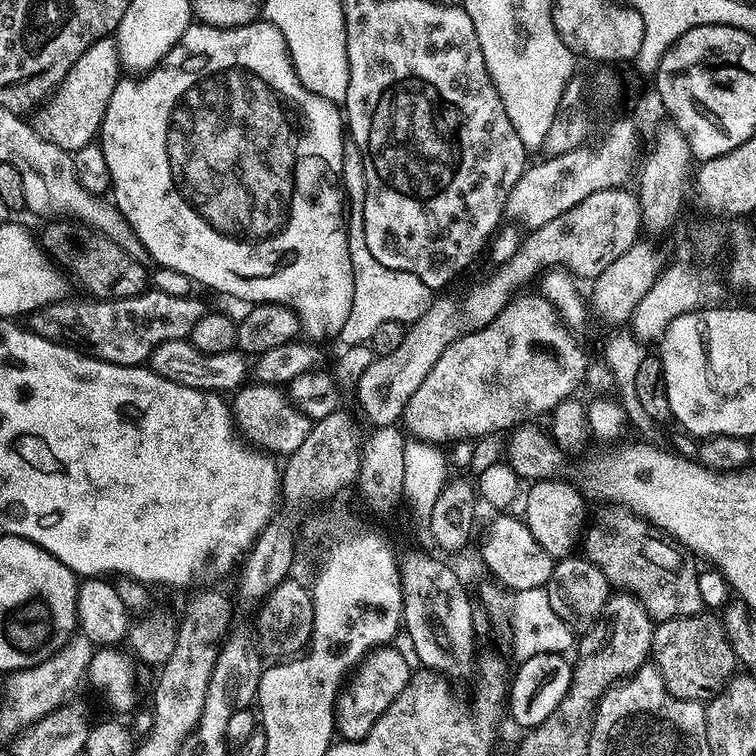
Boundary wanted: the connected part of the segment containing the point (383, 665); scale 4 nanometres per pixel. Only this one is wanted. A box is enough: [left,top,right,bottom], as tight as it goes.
[336,646,414,740]

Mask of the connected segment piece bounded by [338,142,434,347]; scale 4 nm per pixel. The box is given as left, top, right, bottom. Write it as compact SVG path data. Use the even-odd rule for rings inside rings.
M345 143L343 166L340 168L341 191L344 194L345 230L347 248L354 274L354 297L351 302L350 315L346 318L339 334L339 341L345 347L365 344L371 341L373 334L390 322L413 324L420 320L434 302L433 289L426 286L417 275L408 271L394 272L374 258L366 245L365 206L366 186L365 166L361 151L356 144Z

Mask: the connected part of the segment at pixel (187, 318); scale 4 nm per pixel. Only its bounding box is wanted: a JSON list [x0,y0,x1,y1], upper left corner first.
[30,290,206,366]

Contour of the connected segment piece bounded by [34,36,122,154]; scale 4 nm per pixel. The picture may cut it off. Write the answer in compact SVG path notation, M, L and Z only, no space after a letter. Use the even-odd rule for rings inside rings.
M103 36L98 42L91 44L70 66L63 82L48 97L43 108L36 114L34 127L36 132L46 138L46 142L54 142L69 154L79 151L84 145L93 143L100 135L102 118L106 114L106 106L110 102L110 94L114 94L114 86L122 79L120 63L120 47L112 36Z

